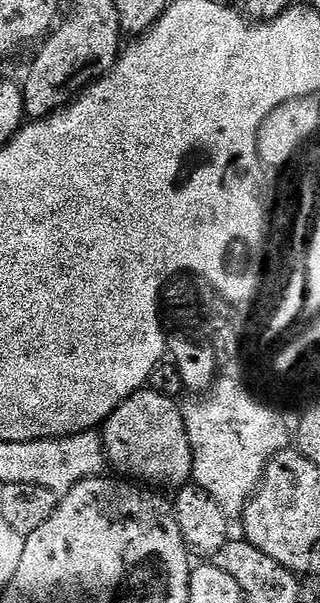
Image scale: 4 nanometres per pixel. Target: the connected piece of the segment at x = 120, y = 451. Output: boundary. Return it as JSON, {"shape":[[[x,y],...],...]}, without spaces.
{"shape":[[[145,387],[130,395],[108,416],[102,436],[107,464],[113,465],[121,478],[156,491],[179,491],[192,481],[192,452],[184,414],[166,394]]]}

